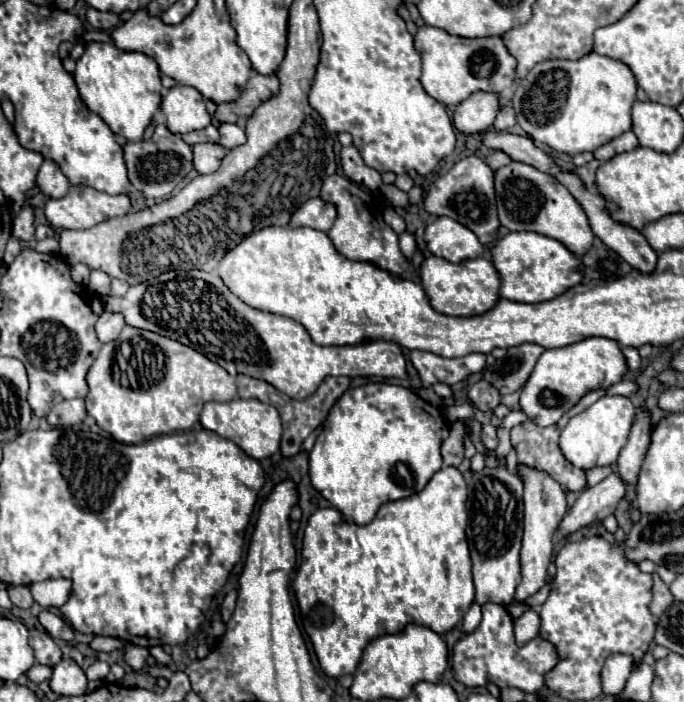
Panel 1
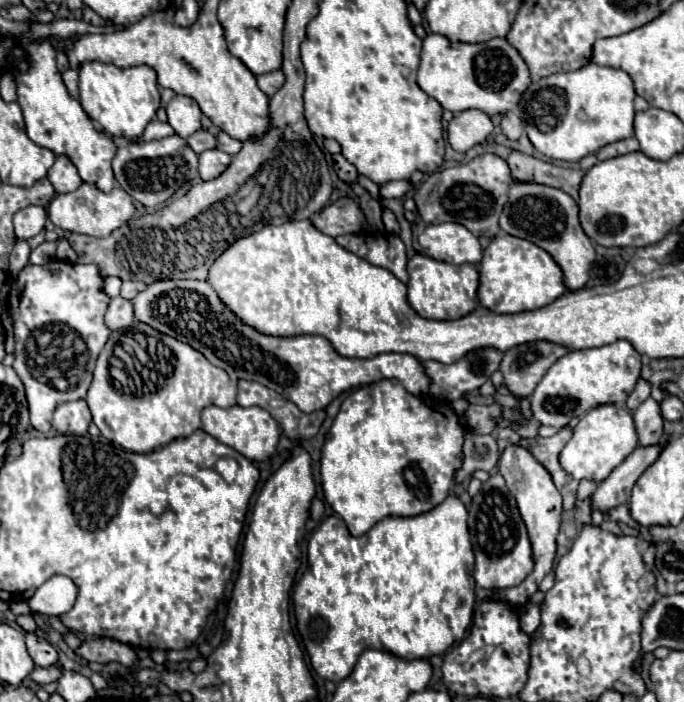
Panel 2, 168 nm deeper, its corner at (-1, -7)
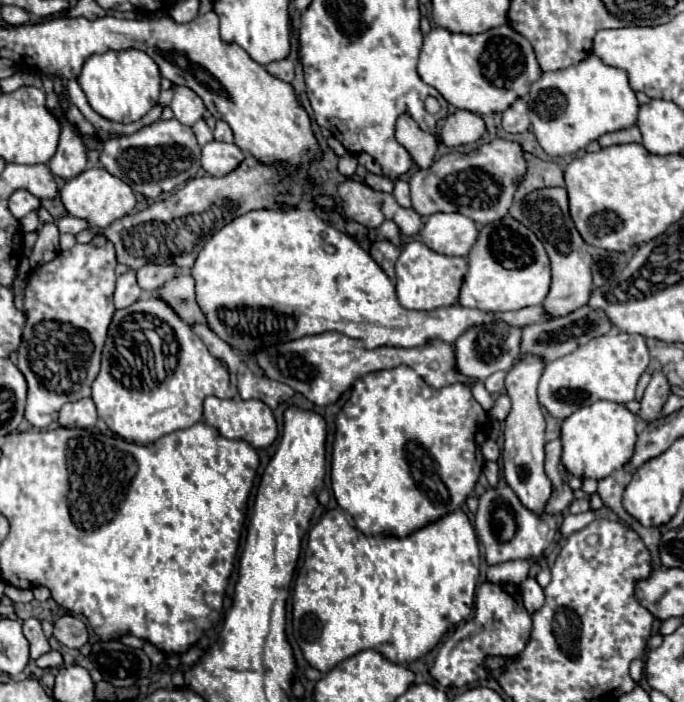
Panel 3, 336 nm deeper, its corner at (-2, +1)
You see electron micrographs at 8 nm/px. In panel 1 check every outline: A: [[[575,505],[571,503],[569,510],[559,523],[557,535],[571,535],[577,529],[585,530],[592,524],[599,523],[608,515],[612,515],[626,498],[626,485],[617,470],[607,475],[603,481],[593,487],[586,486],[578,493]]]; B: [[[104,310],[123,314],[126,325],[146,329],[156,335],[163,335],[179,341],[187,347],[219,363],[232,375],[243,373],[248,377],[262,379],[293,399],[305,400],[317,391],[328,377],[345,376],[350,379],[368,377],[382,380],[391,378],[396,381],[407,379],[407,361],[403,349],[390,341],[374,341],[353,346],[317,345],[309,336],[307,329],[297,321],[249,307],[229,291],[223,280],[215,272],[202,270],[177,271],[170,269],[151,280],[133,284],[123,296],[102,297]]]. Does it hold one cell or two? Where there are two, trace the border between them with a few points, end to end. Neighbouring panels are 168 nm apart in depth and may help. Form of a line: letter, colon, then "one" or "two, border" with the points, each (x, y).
A: one
B: one

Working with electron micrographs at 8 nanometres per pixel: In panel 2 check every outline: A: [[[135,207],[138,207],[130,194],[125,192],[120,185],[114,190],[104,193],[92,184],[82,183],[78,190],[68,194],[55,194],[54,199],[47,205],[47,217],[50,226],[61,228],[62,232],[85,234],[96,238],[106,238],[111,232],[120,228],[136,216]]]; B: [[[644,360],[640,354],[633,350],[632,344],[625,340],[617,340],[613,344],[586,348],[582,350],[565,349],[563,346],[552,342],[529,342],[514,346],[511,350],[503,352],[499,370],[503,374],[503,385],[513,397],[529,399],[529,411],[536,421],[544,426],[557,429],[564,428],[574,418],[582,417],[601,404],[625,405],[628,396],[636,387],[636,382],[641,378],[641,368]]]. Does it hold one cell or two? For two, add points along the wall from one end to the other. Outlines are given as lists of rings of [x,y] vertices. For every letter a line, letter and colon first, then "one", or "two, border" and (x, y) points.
A: one
B: two, border (568, 351), (543, 374), (529, 395), (529, 398)

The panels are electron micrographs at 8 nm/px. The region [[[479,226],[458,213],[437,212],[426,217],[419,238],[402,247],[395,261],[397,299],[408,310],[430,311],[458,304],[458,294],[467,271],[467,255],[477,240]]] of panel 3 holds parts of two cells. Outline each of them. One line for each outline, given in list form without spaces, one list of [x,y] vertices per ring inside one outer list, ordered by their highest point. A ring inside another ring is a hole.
[[[437,212],[426,217],[419,240],[437,254],[467,257],[477,240],[479,226],[458,213]]]
[[[419,238],[402,247],[395,261],[395,286],[397,299],[408,310],[430,311],[458,304],[458,294],[467,271],[466,257],[450,257],[430,250]]]

